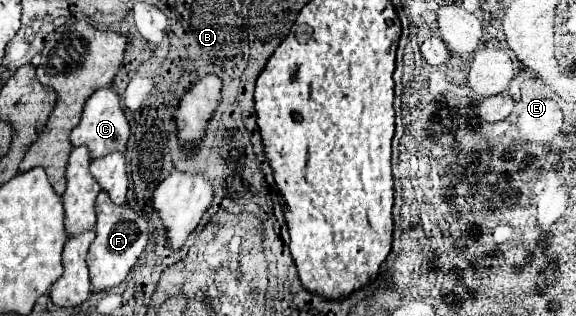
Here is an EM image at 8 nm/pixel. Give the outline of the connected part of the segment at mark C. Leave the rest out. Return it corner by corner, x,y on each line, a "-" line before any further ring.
104,87
104,89
96,91
86,101
84,111
82,111
82,119
74,127
74,131
70,133
70,143
72,143
72,147
86,145
90,157
98,159
98,157
104,157
104,155
108,155
112,151
124,151
128,135
130,135
130,125
126,121
124,111
120,109
120,99
118,99
118,95
116,95
116,91
112,87

